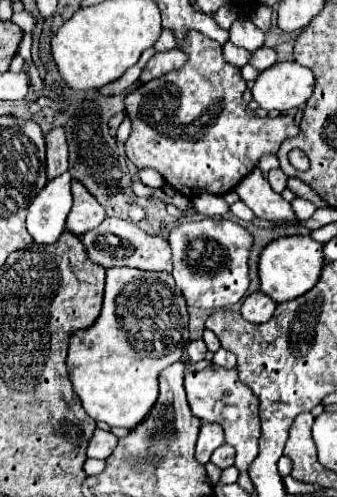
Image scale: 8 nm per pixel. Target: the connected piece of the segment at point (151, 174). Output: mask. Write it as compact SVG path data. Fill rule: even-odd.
M139 169L139 179L147 187L163 187L165 179L155 169Z

